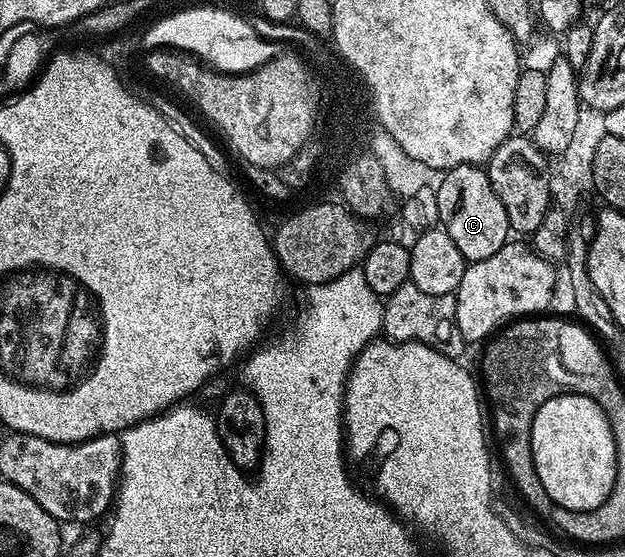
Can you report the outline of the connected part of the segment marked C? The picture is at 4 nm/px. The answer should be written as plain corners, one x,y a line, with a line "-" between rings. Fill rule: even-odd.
463,163
448,168
439,179
440,183
435,184
439,226
448,234
450,241
458,245
468,263
494,257
494,253
498,253
498,249
509,242
510,228
506,209
502,209
502,201
498,201
498,193
494,193
494,185
490,185
487,170
475,163

